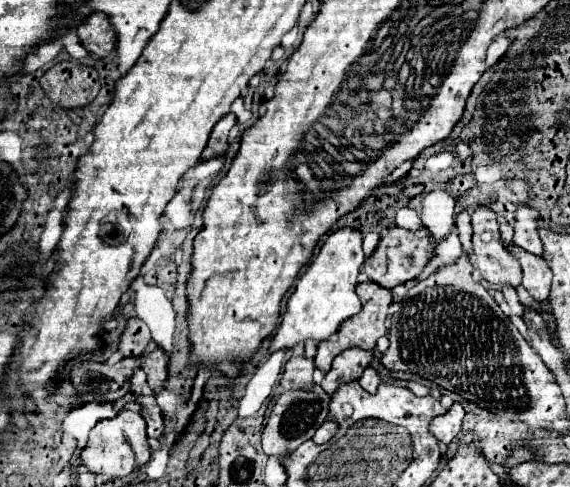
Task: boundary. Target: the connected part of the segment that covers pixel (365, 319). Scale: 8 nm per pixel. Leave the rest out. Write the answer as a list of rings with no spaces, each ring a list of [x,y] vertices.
[[[372,281],[372,299],[364,301],[360,313],[356,313],[356,317],[350,317],[348,321],[344,321],[344,323],[340,325],[338,333],[334,333],[334,337],[330,337],[330,339],[326,339],[326,341],[322,341],[322,343],[318,345],[318,353],[316,353],[316,357],[314,357],[316,367],[322,369],[322,371],[328,371],[332,359],[334,359],[338,353],[342,353],[344,349],[348,349],[348,347],[374,349],[376,339],[382,337],[382,335],[386,333],[384,319],[386,319],[386,315],[388,315],[388,307],[390,307],[390,303],[392,303],[392,293],[390,293],[386,287],[380,287],[378,283]]]

